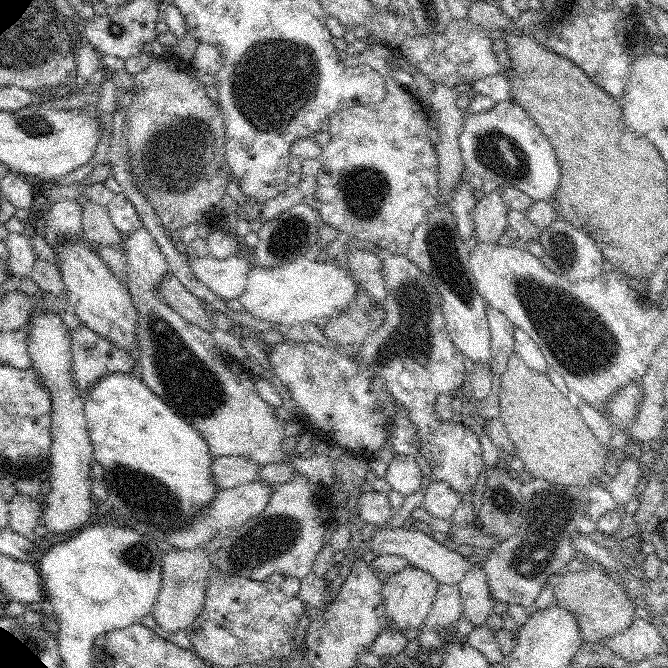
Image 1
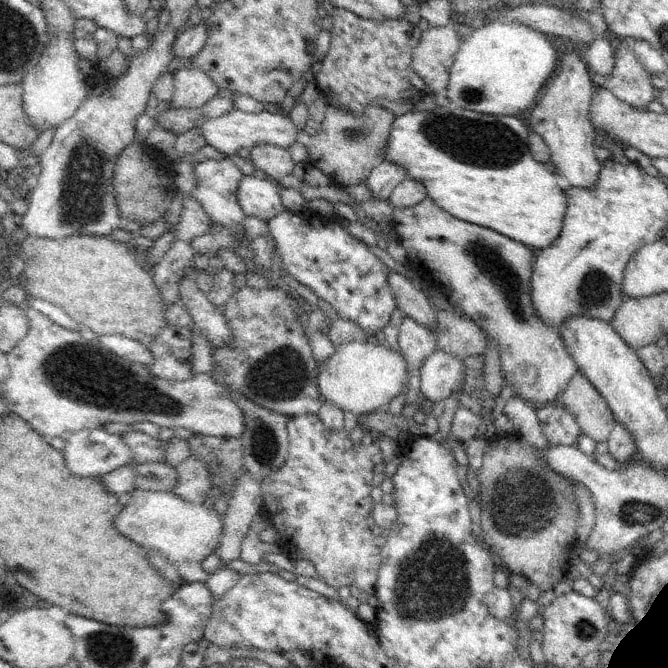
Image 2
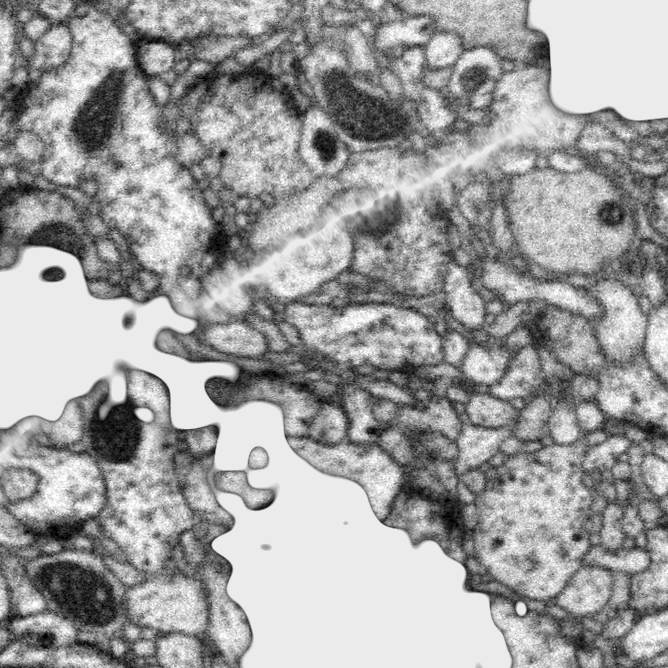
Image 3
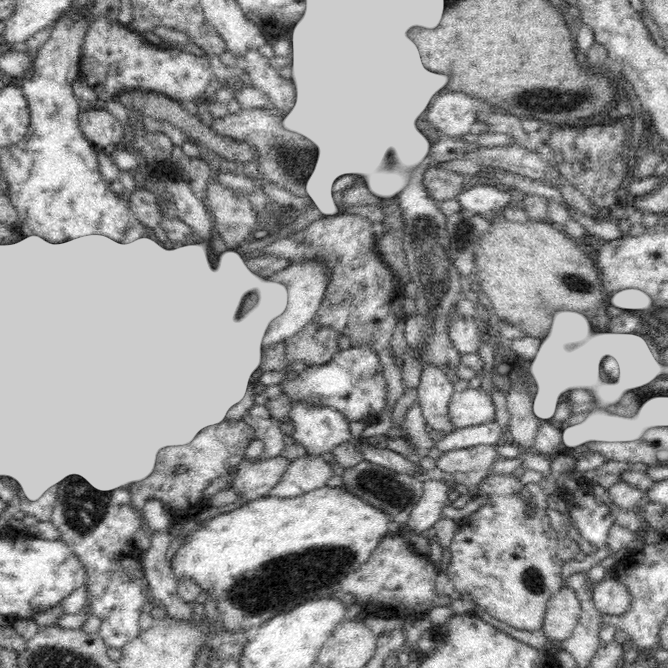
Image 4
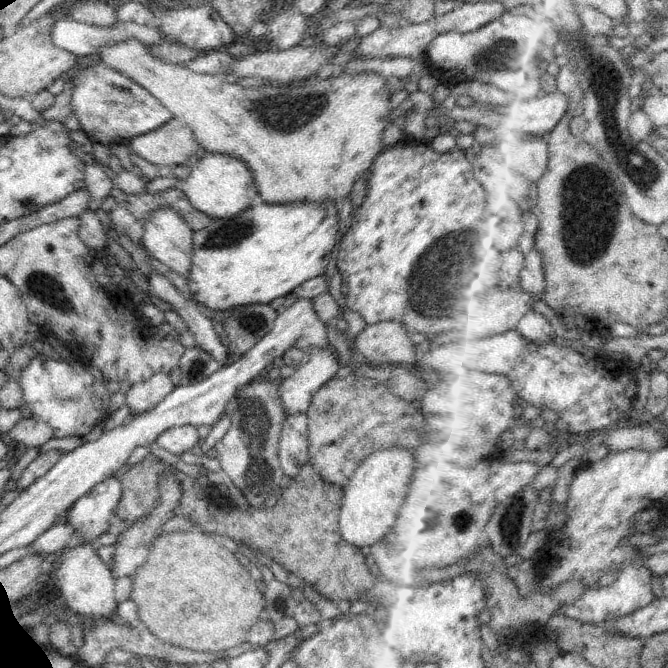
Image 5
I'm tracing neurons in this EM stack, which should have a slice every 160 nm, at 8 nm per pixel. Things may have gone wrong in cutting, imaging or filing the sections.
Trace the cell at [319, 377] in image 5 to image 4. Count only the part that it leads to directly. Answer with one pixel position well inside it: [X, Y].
[320, 426]

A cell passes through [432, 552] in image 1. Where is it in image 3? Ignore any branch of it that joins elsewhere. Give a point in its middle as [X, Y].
[476, 445]

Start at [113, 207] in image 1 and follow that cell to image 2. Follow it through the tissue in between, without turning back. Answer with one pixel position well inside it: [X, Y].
[559, 425]

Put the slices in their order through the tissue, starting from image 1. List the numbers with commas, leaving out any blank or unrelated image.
1, 2, 3, 4, 5

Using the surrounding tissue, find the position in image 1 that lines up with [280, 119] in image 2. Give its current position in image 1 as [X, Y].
[357, 549]

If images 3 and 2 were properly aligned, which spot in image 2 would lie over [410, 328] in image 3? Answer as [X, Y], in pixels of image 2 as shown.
[294, 263]

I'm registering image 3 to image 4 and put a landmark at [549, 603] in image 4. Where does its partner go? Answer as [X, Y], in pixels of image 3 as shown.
[580, 564]

